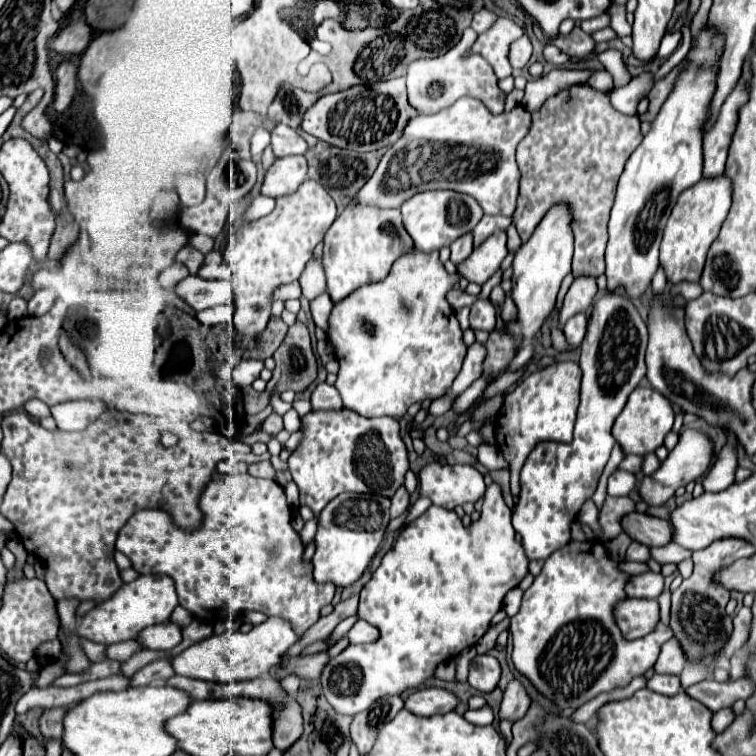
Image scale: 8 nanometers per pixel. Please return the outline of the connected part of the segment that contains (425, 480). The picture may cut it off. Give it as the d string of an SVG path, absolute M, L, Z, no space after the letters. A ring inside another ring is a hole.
M428 463L420 475L420 497L428 497L434 505L454 509L464 503L476 503L484 495L484 477L472 465L440 465Z

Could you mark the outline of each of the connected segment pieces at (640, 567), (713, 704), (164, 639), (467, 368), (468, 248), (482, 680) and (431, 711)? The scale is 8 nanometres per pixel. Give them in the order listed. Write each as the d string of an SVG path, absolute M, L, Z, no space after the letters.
M622 561L622 563L620 563L620 569L626 571L626 573L630 573L630 575L650 571L650 567L648 567L646 563L636 563L636 561Z
M704 679L704 681L688 687L686 693L692 699L704 703L708 709L720 711L724 707L734 705L734 701L738 701L738 699L748 699L752 695L752 687L750 687L750 681L746 681L746 679L728 681L728 683L718 683L714 679Z
M172 621L160 623L160 625L152 625L148 629L144 629L138 637L138 641L146 647L146 649L172 649L182 641L182 627L178 627Z
M474 343L468 347L466 357L464 357L464 365L460 375L454 379L454 385L446 391L446 395L460 395L464 393L478 377L482 371L482 361L486 357L486 349L482 343Z
M464 235L460 239L456 239L452 245L450 245L450 261L454 265L460 265L462 261L466 261L466 257L472 253L472 235Z
M476 655L470 661L468 683L480 693L492 693L500 681L500 665L492 655Z
M420 689L410 693L410 697L404 701L404 709L408 709L414 715L444 715L458 707L460 699L446 691L446 689Z

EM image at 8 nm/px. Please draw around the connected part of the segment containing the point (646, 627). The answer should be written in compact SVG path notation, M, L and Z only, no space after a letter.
M626 599L616 605L614 617L626 639L638 639L652 633L658 627L660 605L658 601Z

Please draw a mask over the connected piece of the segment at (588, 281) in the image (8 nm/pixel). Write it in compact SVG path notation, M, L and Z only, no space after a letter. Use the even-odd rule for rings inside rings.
M578 277L572 281L566 299L564 299L564 307L560 311L560 319L558 319L558 329L562 329L566 325L566 321L578 313L586 313L590 309L590 305L594 303L596 297L596 279L594 277Z

